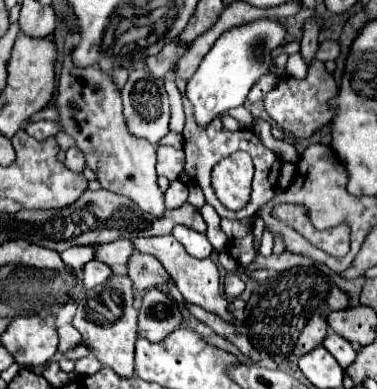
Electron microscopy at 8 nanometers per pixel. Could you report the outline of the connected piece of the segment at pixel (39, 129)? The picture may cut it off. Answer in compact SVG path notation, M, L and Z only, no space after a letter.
M36 121L36 123L28 123L24 131L26 131L30 137L42 141L42 139L46 139L46 137L56 135L60 129L58 129L56 121Z

